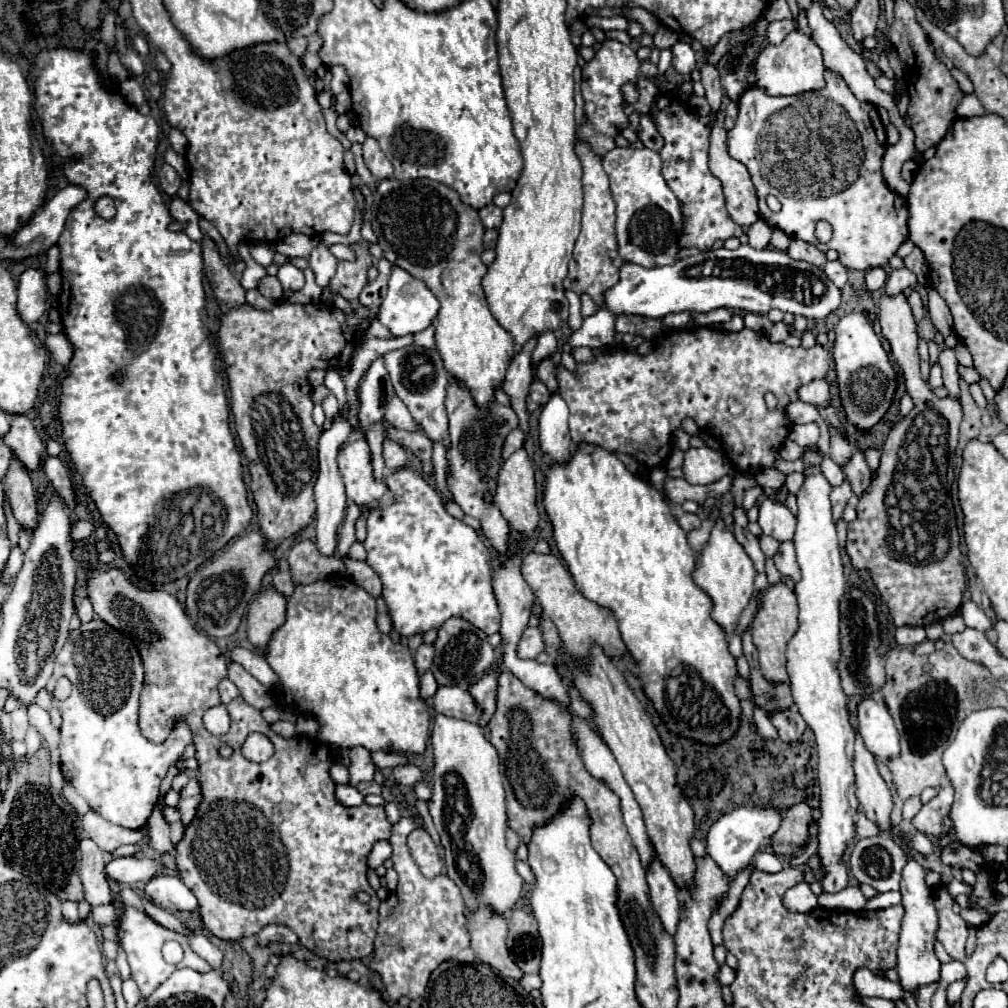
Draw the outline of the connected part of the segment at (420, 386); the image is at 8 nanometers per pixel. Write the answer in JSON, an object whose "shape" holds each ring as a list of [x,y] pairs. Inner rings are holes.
{"shape":[[[410,344],[410,346],[398,348],[398,350],[386,352],[384,364],[390,374],[396,396],[406,404],[412,418],[422,424],[422,428],[430,440],[438,440],[446,446],[448,444],[448,432],[446,432],[448,418],[446,418],[446,410],[444,410],[444,398],[446,398],[448,372],[444,368],[440,354],[434,348],[420,348],[420,346]]]}

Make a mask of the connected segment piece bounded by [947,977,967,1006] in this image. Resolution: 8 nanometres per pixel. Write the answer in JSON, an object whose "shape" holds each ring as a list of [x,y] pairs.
{"shape":[[[967,977],[955,981],[947,988],[947,1001],[953,1006],[960,1000],[961,994],[965,988]]]}

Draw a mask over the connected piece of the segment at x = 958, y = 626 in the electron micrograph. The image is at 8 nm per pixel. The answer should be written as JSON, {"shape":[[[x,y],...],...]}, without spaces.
{"shape":[[[954,614],[954,616],[948,616],[944,622],[944,632],[948,634],[948,636],[952,636],[952,634],[958,634],[958,632],[962,632],[962,628],[966,628],[966,624],[964,624],[964,620],[958,616],[958,614]]]}

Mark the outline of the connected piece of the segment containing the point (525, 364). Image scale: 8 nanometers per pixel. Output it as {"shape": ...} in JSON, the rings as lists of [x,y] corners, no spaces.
{"shape":[[[532,338],[522,352],[510,362],[508,372],[504,376],[502,382],[502,390],[508,394],[510,398],[510,406],[514,408],[516,416],[520,418],[520,430],[528,436],[528,422],[530,422],[530,414],[528,414],[528,406],[526,406],[526,398],[528,398],[528,388],[532,382],[532,374],[530,374],[530,356],[532,350],[536,346],[536,338]]]}

